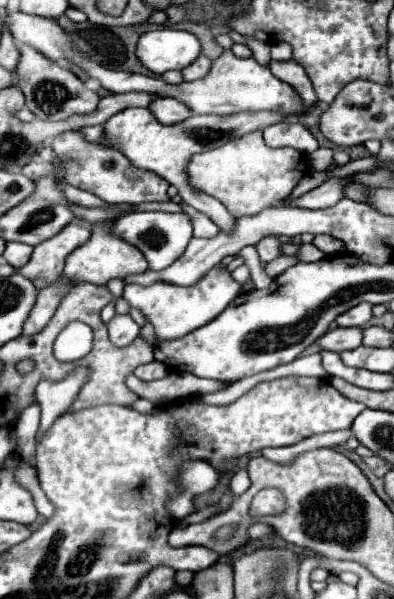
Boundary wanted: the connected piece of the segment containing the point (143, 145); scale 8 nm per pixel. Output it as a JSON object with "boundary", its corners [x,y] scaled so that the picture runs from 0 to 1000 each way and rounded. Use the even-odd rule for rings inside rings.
{"boundary":[[[325,179],[299,185],[264,205],[264,219],[269,219],[264,242],[305,249],[335,269],[335,275],[391,285],[406,295],[416,295],[431,309],[447,309],[472,342],[528,359],[558,379],[558,386],[584,389],[599,376],[599,366],[569,349],[569,342],[558,342],[558,336],[548,336],[543,329],[528,329],[523,322],[487,316],[477,309],[477,295],[472,295],[477,262],[492,255],[548,249],[594,229],[614,229],[624,222],[675,215],[680,209],[695,209],[726,199],[731,195],[721,195],[711,185],[619,185],[594,192],[492,192],[477,202],[462,202],[457,209],[411,209],[401,205],[401,199],[386,192],[376,179]]]}

